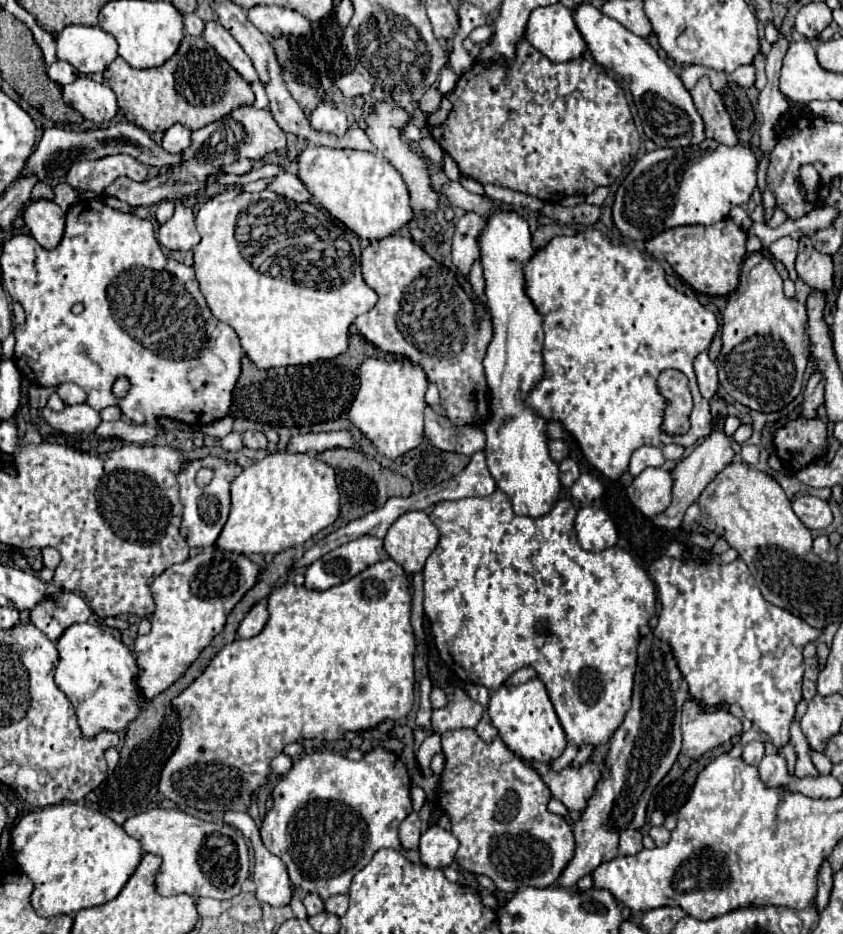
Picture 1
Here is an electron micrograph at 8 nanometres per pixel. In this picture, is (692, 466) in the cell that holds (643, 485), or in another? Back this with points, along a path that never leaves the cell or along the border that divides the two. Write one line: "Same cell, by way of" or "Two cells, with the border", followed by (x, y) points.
Two cells, with the border (652, 520), (659, 513), (666, 511), (667, 507), (672, 503), (672, 490), (675, 484), (672, 470)

